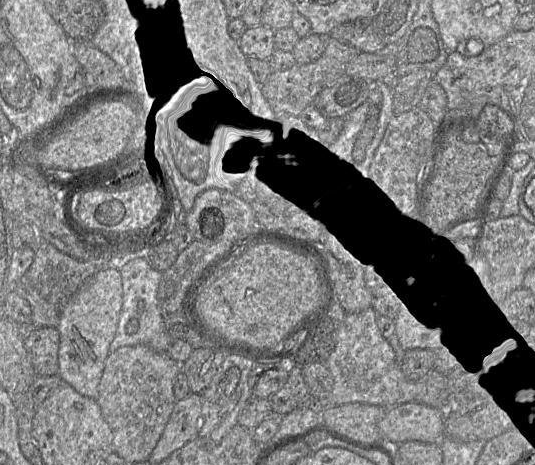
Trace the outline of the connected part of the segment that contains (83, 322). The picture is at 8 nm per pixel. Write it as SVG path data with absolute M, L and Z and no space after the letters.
M118 264L110 265L89 277L65 305L56 326L60 346L58 363L63 383L79 394L97 400L105 361L113 341L123 302L122 278Z

